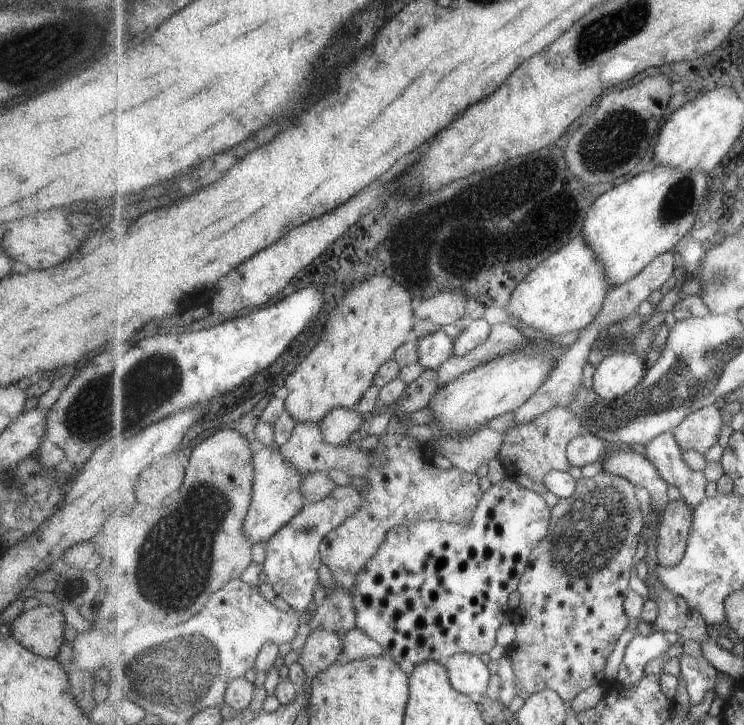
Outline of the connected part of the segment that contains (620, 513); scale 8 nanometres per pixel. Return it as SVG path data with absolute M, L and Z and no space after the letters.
M604 470L599 471L591 478L581 476L576 491L569 498L559 498L557 504L552 508L552 519L550 520L548 535L533 550L533 556L530 556L531 560L529 560L528 567L520 580L520 586L518 587L520 594L519 612L515 612L515 616L511 616L516 626L516 637L505 651L505 655L509 656L511 660L511 668L513 668L515 676L515 691L523 700L526 701L532 694L539 691L551 689L561 695L567 704L571 704L572 700L584 690L595 685L606 684L605 664L607 664L611 652L615 650L615 644L617 644L619 636L625 632L625 628L628 628L630 623L624 604L631 591L629 580L631 580L631 574L633 574L633 566L635 566L637 558L640 556L637 546L641 544L643 522L645 522L645 516L641 512L641 504L639 504L637 494L635 494L635 485L628 478Z

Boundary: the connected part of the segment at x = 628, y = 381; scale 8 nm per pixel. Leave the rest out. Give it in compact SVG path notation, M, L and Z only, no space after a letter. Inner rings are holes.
M613 353L595 368L592 386L601 398L614 401L633 390L644 379L646 371L643 358L631 353Z

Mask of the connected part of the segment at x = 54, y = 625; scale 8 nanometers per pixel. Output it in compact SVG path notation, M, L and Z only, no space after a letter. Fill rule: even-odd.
M39 605L21 612L9 623L9 634L40 657L55 659L63 640L63 614L58 605Z

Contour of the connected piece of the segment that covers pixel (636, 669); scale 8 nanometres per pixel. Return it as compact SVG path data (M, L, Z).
M659 632L647 637L636 634L627 644L616 676L620 686L630 689L637 688L639 673L645 668L647 662L656 656L667 652L668 643Z

